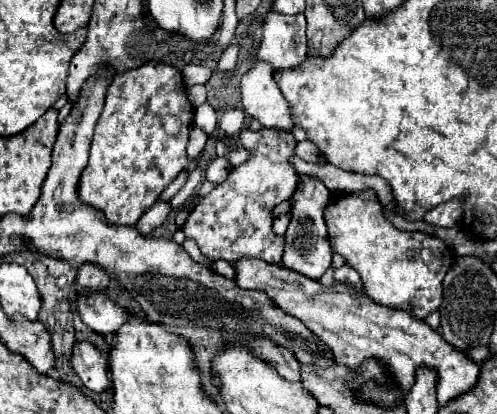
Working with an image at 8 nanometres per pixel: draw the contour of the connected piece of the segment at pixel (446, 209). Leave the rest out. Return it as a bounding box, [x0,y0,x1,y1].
[424,200,462,228]

